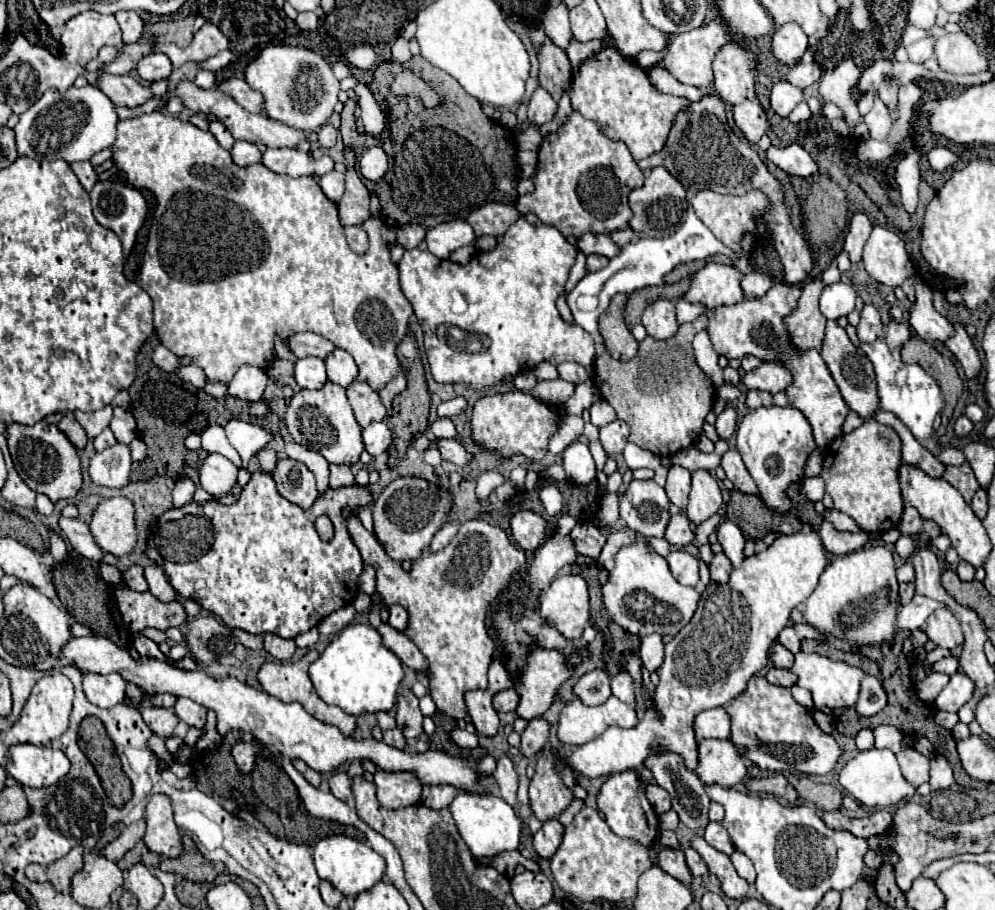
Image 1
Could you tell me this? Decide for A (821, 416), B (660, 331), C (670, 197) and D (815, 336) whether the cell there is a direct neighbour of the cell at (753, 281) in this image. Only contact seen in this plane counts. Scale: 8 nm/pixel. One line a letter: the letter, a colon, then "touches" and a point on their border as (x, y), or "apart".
A: touches (761, 295)
B: apart
C: apart
D: apart

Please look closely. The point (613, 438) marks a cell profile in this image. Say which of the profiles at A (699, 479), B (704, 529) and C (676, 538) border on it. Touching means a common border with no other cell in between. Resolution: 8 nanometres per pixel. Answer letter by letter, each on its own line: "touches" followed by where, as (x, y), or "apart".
A: apart
B: apart
C: apart

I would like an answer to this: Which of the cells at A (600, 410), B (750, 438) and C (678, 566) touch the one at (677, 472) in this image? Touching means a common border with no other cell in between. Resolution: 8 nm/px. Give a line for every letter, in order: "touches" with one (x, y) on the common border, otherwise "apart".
A: apart
B: apart
C: apart

